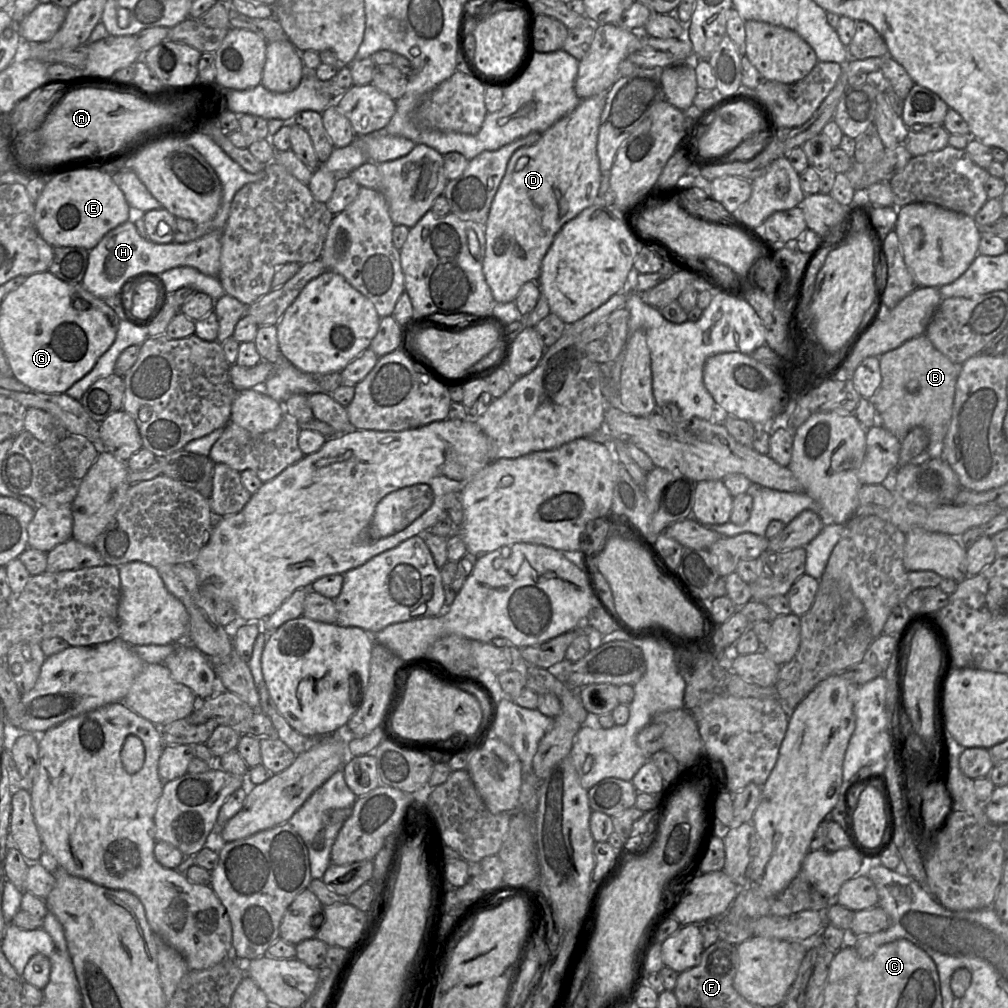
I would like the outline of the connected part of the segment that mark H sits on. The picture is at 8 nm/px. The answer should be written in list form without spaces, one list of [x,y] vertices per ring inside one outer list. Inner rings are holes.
[[[126,221],[106,233],[100,242],[89,251],[88,265],[81,284],[95,297],[105,299],[117,295],[126,279],[145,270],[160,274],[175,267],[189,266],[205,275],[218,278],[221,236],[221,230],[214,230],[188,243],[156,244],[141,237],[135,224]]]

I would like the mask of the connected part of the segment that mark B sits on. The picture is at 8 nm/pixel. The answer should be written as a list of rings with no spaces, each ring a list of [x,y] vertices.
[[[925,334],[914,337],[904,342],[900,347],[882,354],[881,356],[879,356],[879,364],[880,364],[881,377],[882,377],[881,385],[878,388],[878,390],[875,392],[875,394],[868,400],[870,400],[873,403],[877,413],[881,417],[882,427],[890,431],[892,434],[898,437],[901,441],[913,428],[923,427],[928,431],[928,434],[929,434],[929,445],[926,448],[926,451],[931,456],[932,451],[934,451],[936,448],[941,447],[941,452],[942,452],[942,444],[948,432],[948,429],[950,426],[950,420],[952,417],[954,397],[955,397],[955,391],[956,391],[956,383],[957,383],[958,376],[960,374],[961,365],[957,365],[953,363],[948,357],[946,357],[939,350],[937,350]]]

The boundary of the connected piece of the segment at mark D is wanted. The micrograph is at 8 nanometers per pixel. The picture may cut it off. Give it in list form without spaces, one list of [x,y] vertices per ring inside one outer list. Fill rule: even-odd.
[[[605,94],[581,100],[572,112],[543,132],[536,143],[519,148],[511,156],[484,226],[483,273],[496,303],[515,302],[526,282],[537,281],[542,260],[556,234],[567,222],[597,202],[602,172],[596,148],[604,105]]]

